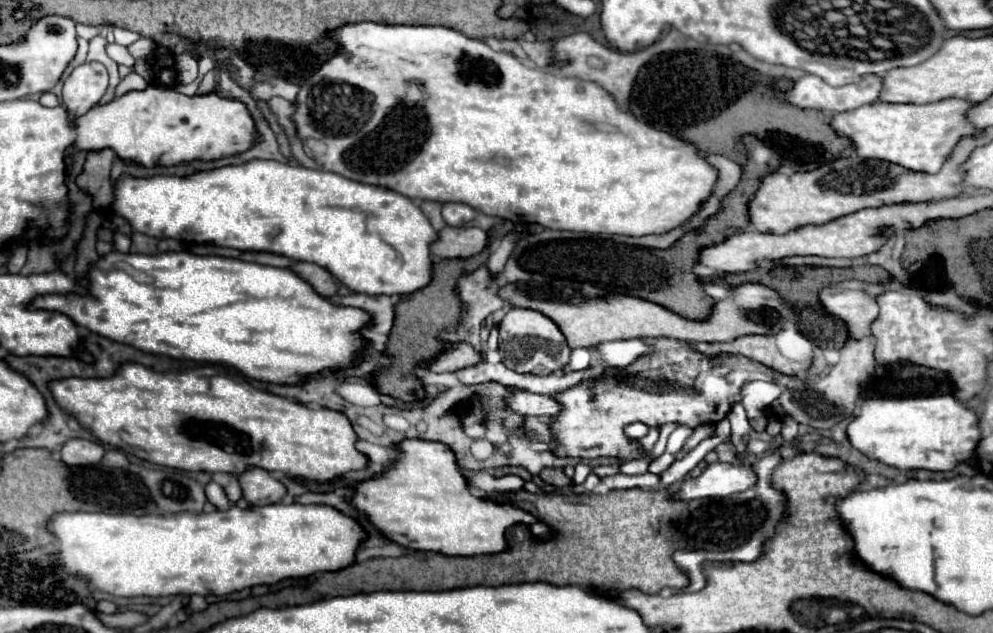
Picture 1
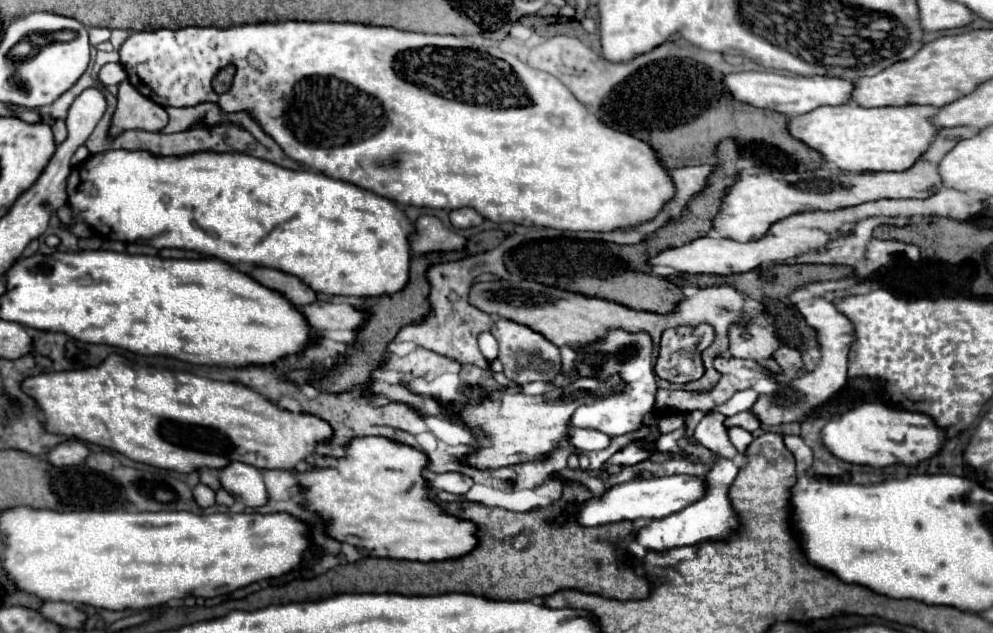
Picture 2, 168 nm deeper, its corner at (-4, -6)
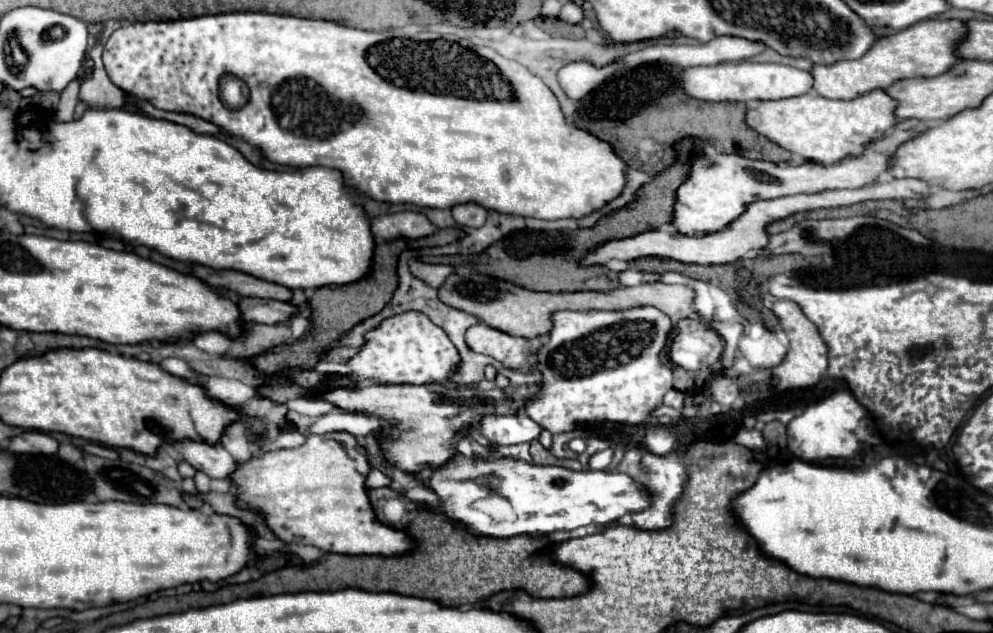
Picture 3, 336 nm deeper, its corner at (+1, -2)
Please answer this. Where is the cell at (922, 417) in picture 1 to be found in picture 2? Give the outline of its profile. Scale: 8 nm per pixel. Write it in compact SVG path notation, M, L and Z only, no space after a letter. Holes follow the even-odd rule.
M877 402L859 404L845 412L839 420L831 420L823 428L821 436L825 446L837 458L873 468L887 468L893 464L917 466L919 462L939 454L947 438L945 430L941 430L941 426L937 426L927 414L913 414L909 410L897 410Z

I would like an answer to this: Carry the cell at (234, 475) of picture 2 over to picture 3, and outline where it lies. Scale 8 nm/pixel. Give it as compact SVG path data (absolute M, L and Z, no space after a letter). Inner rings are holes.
M172 442L172 446L190 466L206 472L210 478L226 480L236 468L234 458L220 444L208 446L206 442Z

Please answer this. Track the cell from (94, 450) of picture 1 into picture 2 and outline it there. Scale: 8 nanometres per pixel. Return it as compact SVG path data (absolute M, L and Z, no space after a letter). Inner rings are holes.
M65 440L49 452L49 462L53 466L77 466L89 458L89 448L81 440Z

